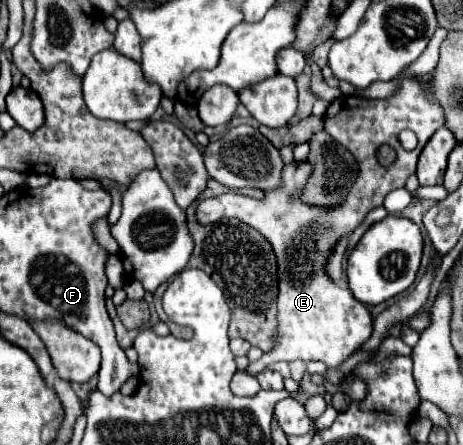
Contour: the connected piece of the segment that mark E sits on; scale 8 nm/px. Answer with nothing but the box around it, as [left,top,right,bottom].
[198,75,444,375]

